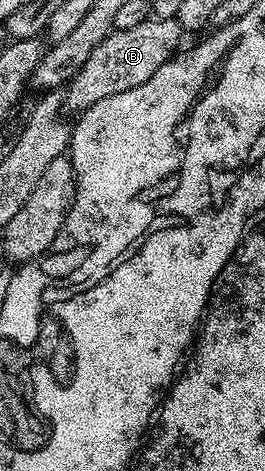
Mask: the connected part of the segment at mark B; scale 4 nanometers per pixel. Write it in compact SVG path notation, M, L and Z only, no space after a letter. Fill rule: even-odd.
M150 19L139 23L139 27L114 29L91 51L87 63L79 67L79 71L70 79L63 93L63 105L66 110L84 111L99 103L99 99L107 99L107 95L115 95L119 91L127 91L131 87L139 87L139 83L147 83L159 67L178 52L183 30L175 19Z

